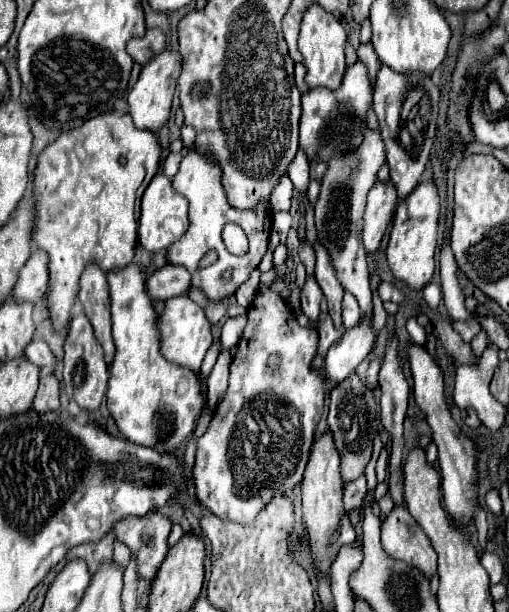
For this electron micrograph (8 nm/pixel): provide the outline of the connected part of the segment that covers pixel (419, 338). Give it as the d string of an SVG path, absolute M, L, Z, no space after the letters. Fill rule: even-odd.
M409 319L406 323L406 329L415 344L425 344L426 331L424 327L418 324L417 320Z

